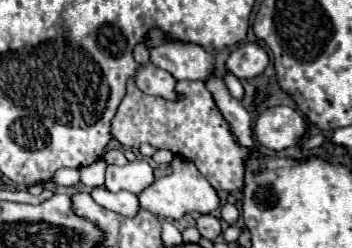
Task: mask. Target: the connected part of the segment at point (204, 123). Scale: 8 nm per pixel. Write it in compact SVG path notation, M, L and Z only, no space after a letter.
M131 79L127 83L127 95L113 117L113 137L133 151L137 151L141 143L149 143L157 149L169 149L171 153L193 161L217 191L229 193L243 189L247 161L255 159L257 153L237 143L237 137L231 133L221 111L217 111L213 95L203 81L179 81L177 91L185 95L183 101L165 101L161 97L145 95Z

